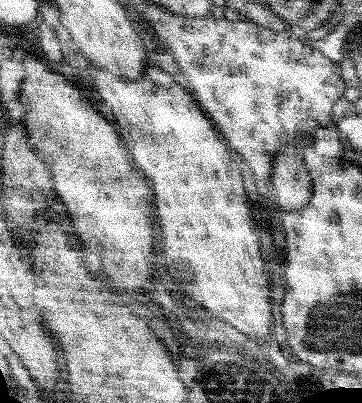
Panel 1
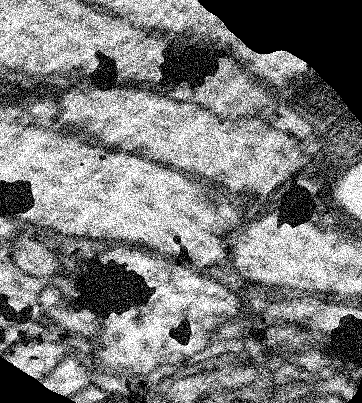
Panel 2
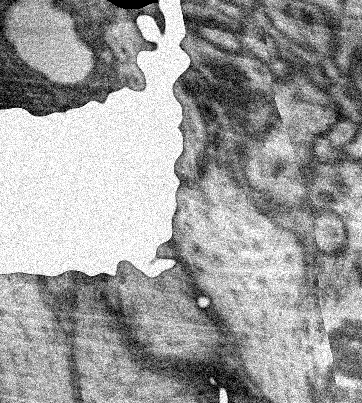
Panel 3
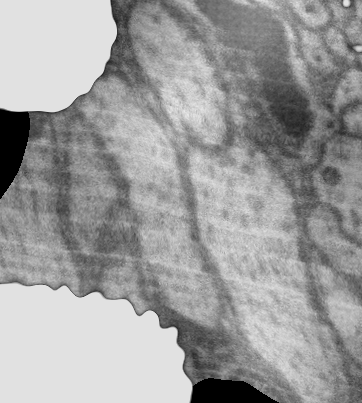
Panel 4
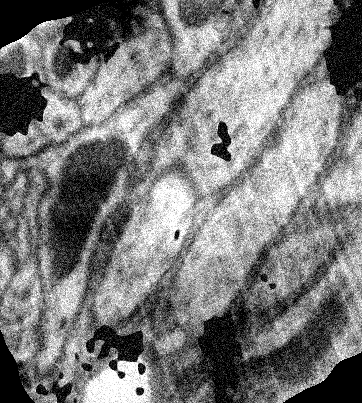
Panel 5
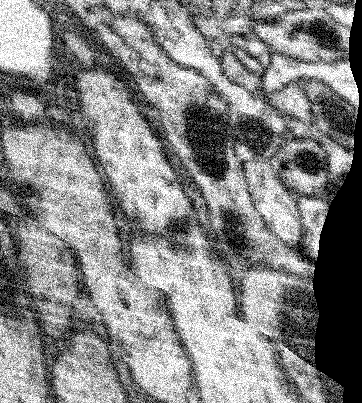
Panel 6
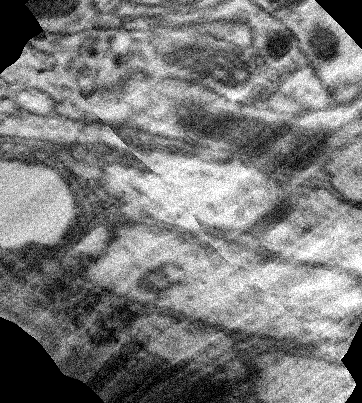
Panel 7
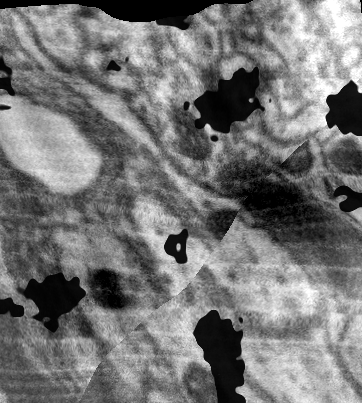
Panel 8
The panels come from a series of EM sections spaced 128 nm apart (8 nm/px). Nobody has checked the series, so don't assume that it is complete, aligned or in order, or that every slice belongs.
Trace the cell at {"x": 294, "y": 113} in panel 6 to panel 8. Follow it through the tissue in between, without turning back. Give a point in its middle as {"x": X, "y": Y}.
{"x": 348, "y": 153}

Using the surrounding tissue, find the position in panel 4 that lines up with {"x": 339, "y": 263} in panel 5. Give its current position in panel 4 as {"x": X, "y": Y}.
{"x": 70, "y": 265}

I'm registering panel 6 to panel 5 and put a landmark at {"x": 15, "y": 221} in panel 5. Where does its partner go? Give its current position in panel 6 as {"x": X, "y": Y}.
{"x": 202, "y": 27}

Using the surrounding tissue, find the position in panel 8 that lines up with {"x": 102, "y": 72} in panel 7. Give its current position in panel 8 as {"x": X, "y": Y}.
{"x": 200, "y": 149}

